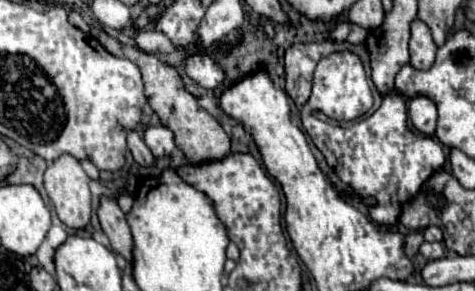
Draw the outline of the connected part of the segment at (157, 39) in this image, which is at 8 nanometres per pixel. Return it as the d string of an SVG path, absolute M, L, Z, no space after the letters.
M151 30L151 32L139 32L137 38L135 38L135 42L137 42L137 48L141 52L147 52L147 54L149 52L163 52L163 54L173 52L173 44L169 42L169 38L165 38L165 34L155 32L155 30Z

